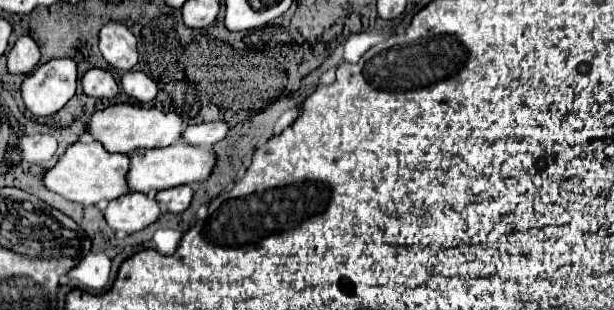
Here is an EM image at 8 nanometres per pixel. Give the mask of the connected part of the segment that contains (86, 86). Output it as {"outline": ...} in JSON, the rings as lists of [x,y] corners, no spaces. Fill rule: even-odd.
{"outline":[[[89,69],[83,79],[81,79],[81,85],[83,85],[83,91],[85,95],[91,95],[91,97],[115,97],[119,87],[113,79],[113,75],[109,71],[103,71],[103,69]]]}

